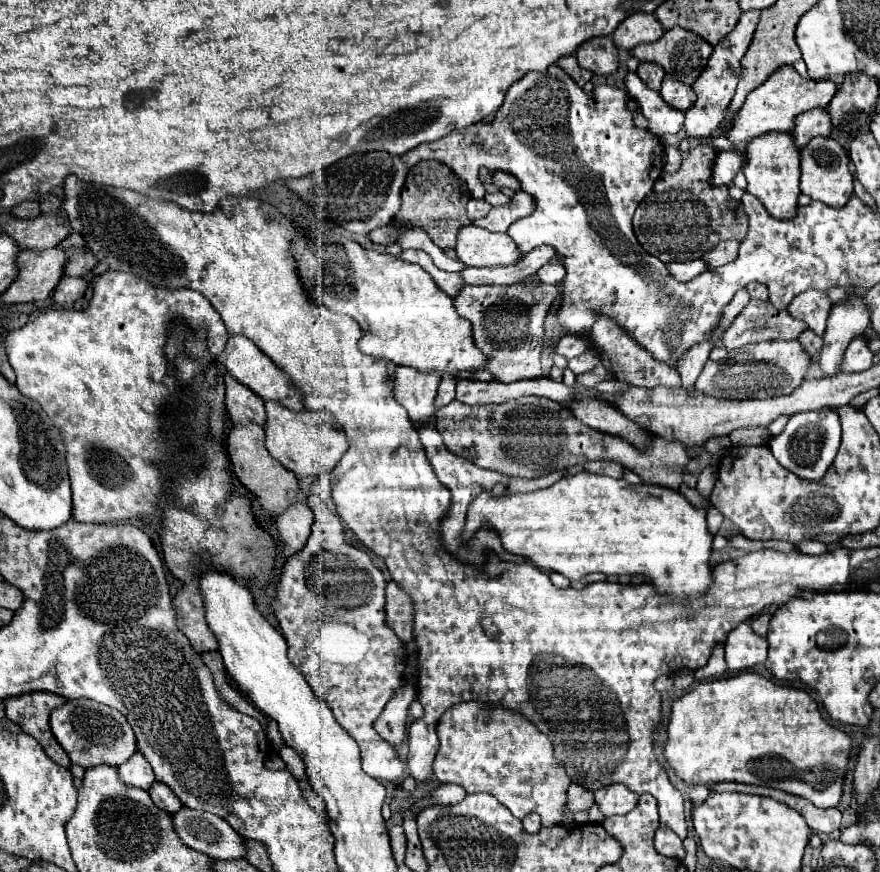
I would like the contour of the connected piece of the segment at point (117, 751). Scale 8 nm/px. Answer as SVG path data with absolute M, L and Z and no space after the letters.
M86 698L68 700L62 708L56 708L50 714L50 728L58 744L70 756L72 764L78 764L82 768L94 768L100 764L120 766L136 752L136 736L126 716L110 706L102 706Z

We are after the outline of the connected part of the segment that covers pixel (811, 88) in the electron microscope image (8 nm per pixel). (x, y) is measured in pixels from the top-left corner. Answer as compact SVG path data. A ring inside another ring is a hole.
M780 66L762 86L758 86L748 94L738 114L738 120L728 130L726 138L730 142L748 142L770 130L792 132L796 126L796 118L800 114L816 108L828 108L836 90L838 86L832 80L806 80L798 72L794 72L792 66Z

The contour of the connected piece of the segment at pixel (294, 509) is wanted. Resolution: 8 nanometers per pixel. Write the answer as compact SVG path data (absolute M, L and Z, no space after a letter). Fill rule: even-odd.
M304 492L304 500L294 502L286 512L282 512L276 518L276 528L282 534L286 556L296 554L304 548L304 544L310 536L312 520L314 520L314 512L308 506L308 494L306 492Z

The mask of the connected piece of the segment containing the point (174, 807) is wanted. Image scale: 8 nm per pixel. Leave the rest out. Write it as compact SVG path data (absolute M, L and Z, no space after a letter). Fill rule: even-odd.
M154 782L154 788L150 788L150 798L160 810L170 812L170 814L174 814L182 808L182 802L174 796L174 792L170 792L170 788L166 788L164 784L158 784L158 782Z

